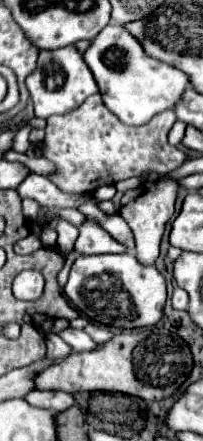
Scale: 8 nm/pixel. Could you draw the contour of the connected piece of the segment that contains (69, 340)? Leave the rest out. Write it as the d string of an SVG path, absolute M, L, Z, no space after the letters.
M67 327L67 329L63 329L63 331L59 333L59 337L61 337L73 351L91 351L91 349L95 349L93 339L91 339L89 335L85 335L83 331L79 331L79 329Z

